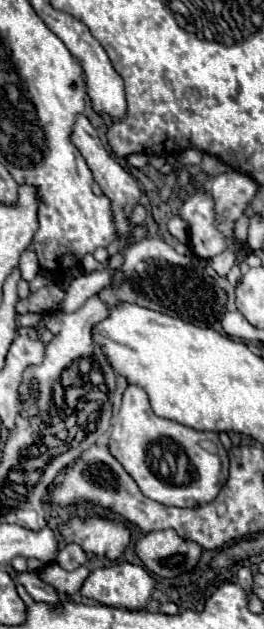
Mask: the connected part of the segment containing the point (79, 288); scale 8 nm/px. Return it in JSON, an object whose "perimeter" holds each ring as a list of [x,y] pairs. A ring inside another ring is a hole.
{"perimeter":[[[103,269],[103,271],[95,271],[89,275],[81,275],[75,277],[65,293],[65,301],[57,307],[57,311],[77,311],[91,295],[99,293],[103,287],[107,287],[107,283],[111,281],[111,271]]]}

